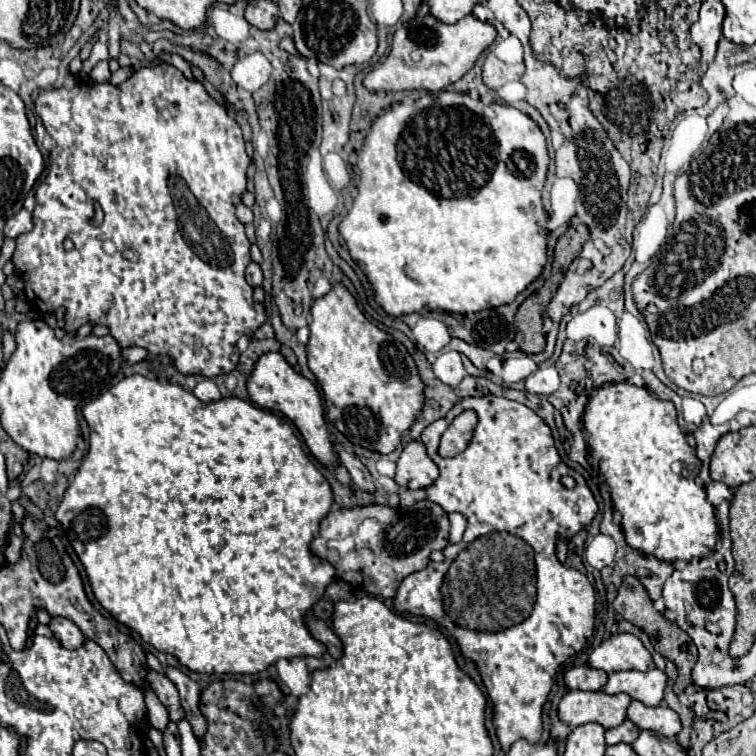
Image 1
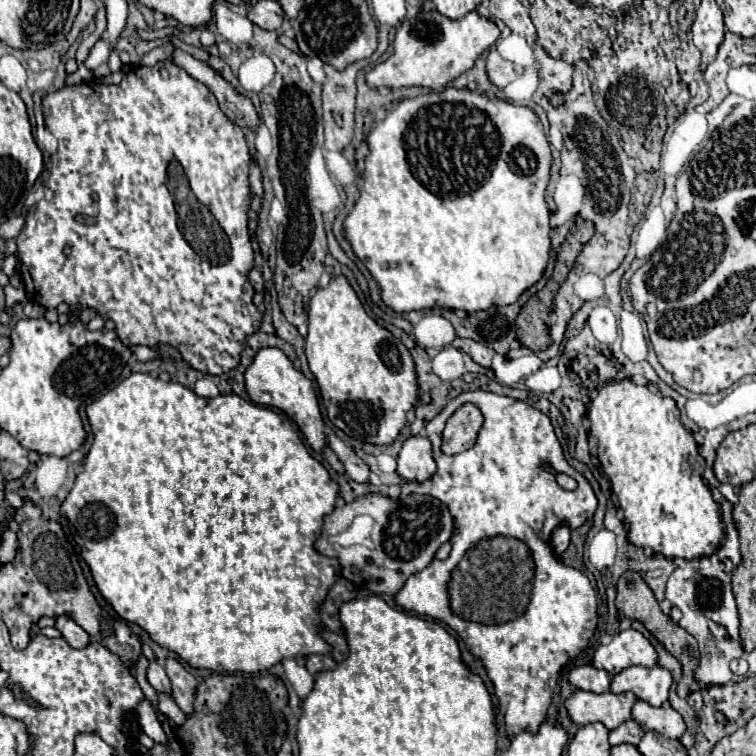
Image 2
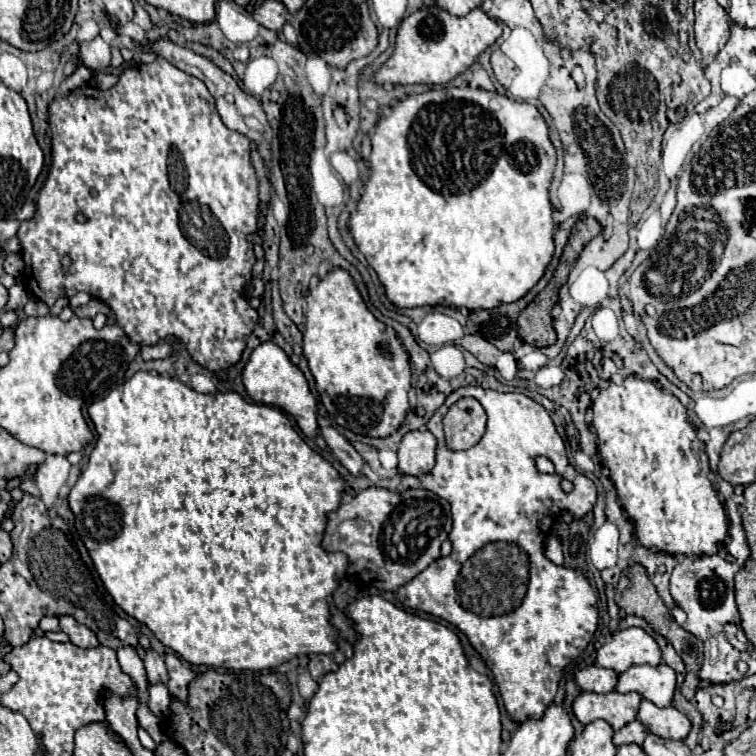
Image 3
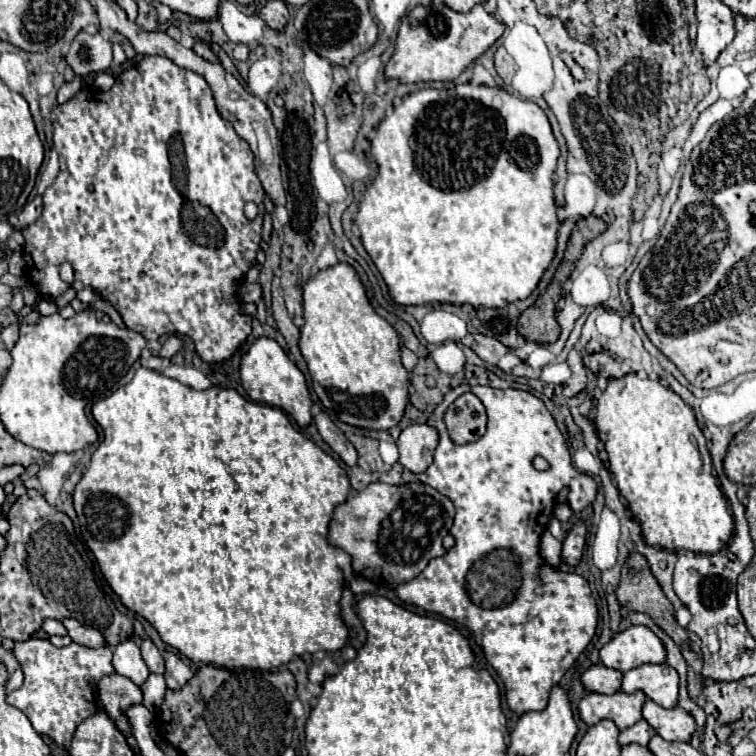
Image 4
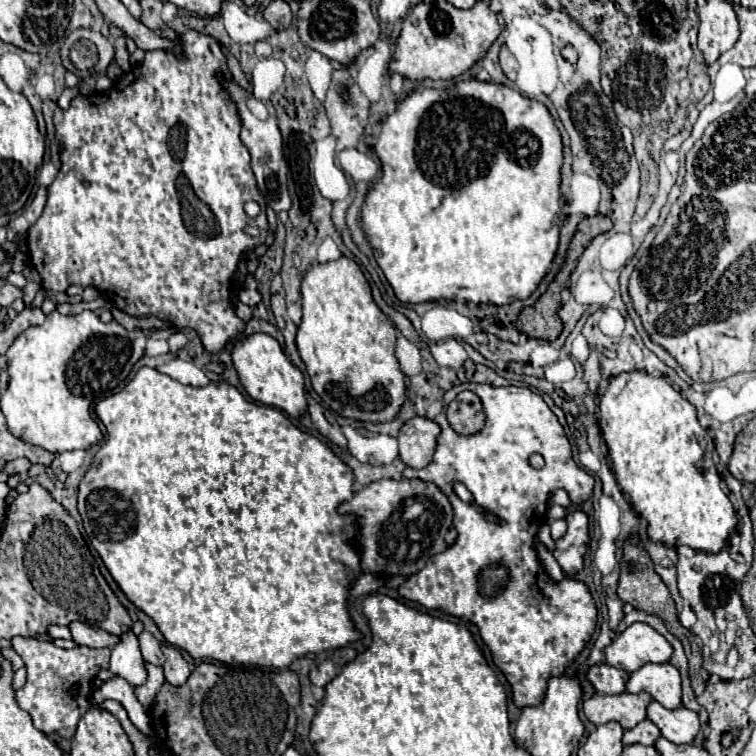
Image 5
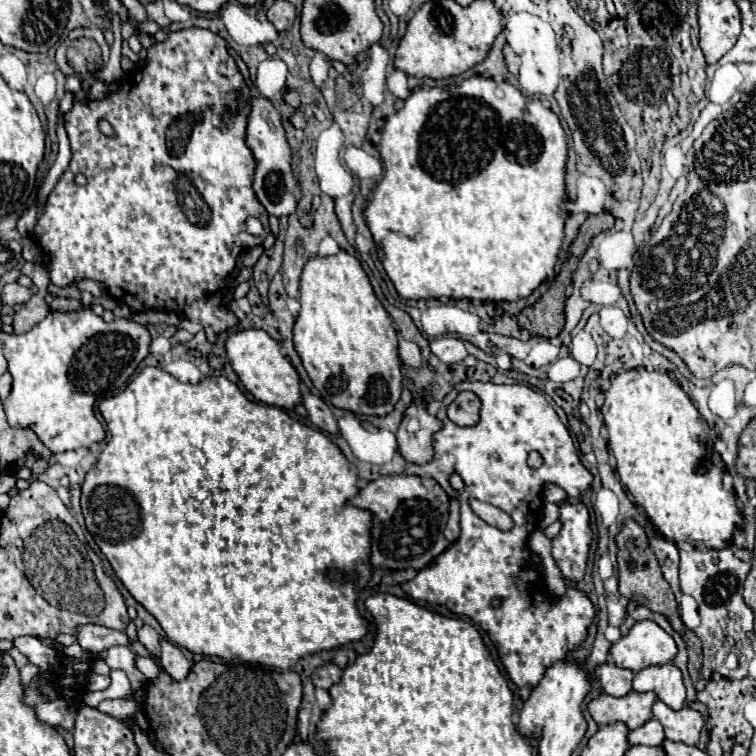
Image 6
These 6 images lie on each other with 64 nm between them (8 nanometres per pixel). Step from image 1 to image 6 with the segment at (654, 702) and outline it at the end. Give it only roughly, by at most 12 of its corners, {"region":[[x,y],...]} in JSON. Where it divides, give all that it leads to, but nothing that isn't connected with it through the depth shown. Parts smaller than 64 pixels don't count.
{"region":[[668,662],[634,674],[634,692],[654,692],[672,710],[686,700],[680,670]]}

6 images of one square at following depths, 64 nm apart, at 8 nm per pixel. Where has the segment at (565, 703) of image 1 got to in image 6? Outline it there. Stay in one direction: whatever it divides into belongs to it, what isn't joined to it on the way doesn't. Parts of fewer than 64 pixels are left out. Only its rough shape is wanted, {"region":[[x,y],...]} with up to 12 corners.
{"region":[[654,692],[588,702],[596,724],[624,722],[630,730],[652,718]]}

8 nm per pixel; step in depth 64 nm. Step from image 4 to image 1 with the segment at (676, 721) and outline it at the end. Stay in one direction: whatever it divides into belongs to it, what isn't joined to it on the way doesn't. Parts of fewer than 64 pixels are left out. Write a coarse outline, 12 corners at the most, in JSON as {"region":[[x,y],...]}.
{"region":[[638,700],[628,720],[666,738],[680,732],[678,714],[666,704],[650,708]]}

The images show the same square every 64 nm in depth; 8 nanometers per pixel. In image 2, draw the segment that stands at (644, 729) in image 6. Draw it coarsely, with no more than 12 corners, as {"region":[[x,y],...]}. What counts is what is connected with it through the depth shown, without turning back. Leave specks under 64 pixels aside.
{"region":[[626,720],[610,730],[610,744],[638,744],[644,730],[638,722]]}

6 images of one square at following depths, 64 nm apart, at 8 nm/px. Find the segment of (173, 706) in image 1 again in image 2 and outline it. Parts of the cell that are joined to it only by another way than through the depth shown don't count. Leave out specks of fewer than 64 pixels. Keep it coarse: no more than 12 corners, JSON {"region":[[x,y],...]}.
{"region":[[156,660],[148,666],[148,682],[158,694],[172,696],[166,670]]}

